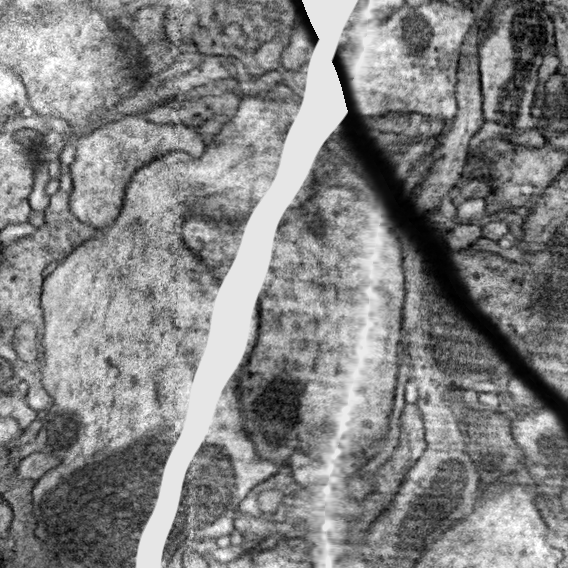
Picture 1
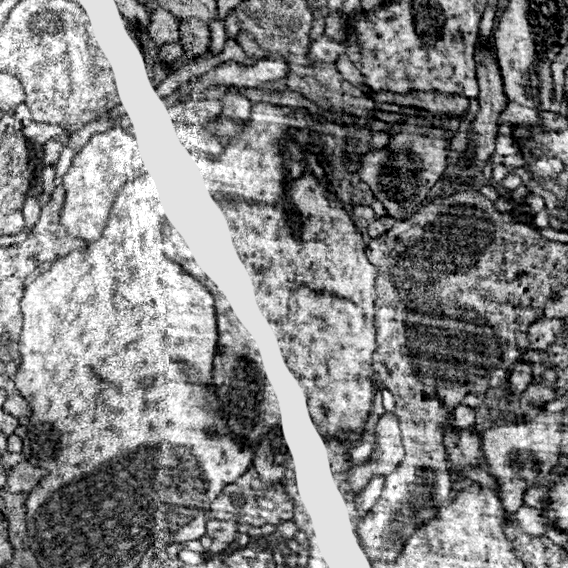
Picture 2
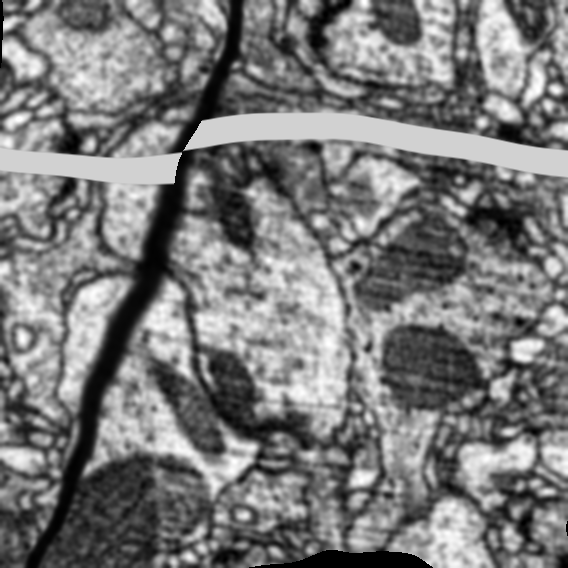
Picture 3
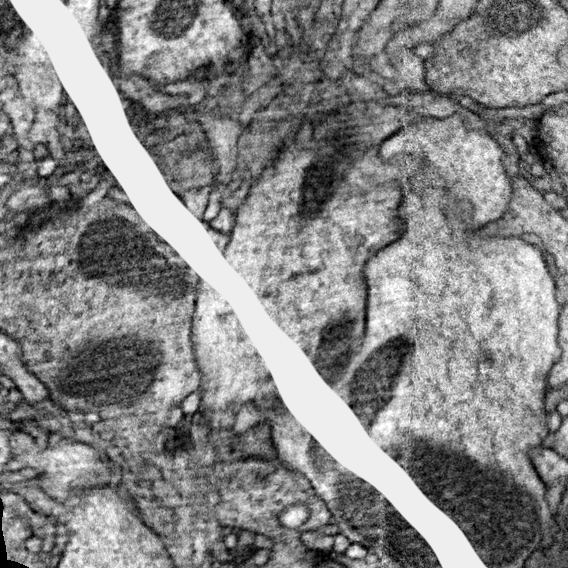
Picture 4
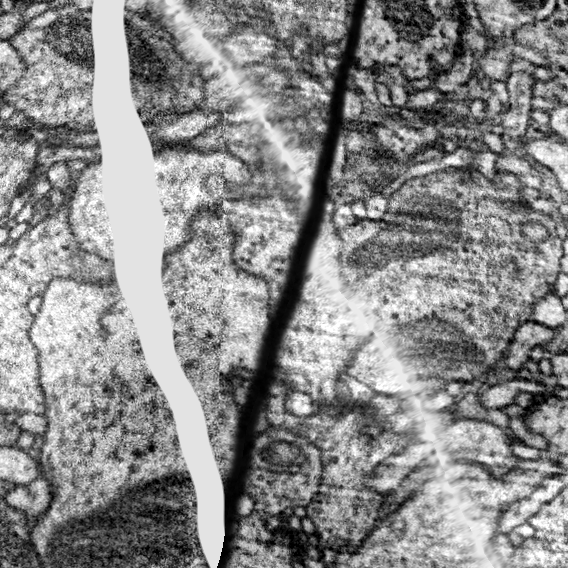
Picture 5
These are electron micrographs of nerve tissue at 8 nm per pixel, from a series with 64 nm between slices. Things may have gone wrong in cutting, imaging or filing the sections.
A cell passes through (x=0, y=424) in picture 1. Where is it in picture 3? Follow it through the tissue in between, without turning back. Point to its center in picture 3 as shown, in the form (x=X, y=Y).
(x=24, y=459)

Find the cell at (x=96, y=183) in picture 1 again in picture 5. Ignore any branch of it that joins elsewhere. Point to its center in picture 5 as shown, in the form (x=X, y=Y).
(x=165, y=191)

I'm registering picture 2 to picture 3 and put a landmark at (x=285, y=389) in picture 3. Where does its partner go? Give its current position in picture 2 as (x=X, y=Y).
(x=311, y=371)

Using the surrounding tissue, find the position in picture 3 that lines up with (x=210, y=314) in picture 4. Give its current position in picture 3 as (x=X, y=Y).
(x=333, y=319)

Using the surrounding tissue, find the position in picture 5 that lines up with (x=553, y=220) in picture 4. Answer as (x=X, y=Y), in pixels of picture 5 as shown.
(x=26, y=251)

